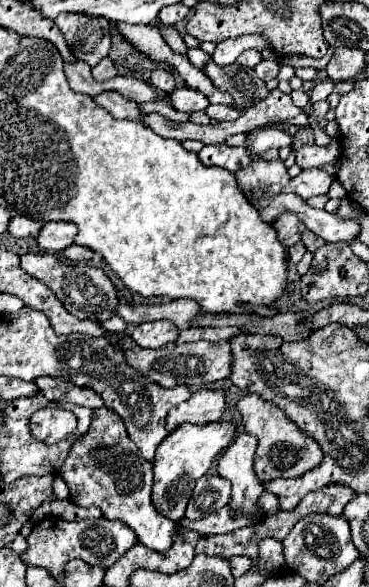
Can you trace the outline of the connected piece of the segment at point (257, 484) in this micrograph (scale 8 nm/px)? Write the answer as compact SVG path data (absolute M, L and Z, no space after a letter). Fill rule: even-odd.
M239 433L217 461L217 473L233 485L233 511L259 511L255 501L263 493L263 483L253 473L253 455L257 439L251 433Z

